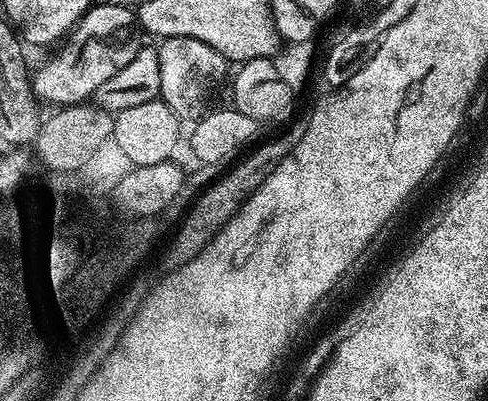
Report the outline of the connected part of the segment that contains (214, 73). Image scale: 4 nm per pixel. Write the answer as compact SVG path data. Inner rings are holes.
M169 37L160 41L157 48L158 68L161 71L160 101L166 103L171 111L182 121L193 122L205 112L207 96L225 74L227 61L211 45L195 37Z

